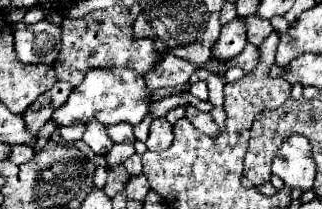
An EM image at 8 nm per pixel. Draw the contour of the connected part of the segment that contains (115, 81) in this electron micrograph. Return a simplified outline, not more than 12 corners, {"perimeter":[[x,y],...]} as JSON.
{"perimeter":[[90,69],[58,125],[136,126],[150,111],[134,69]]}

